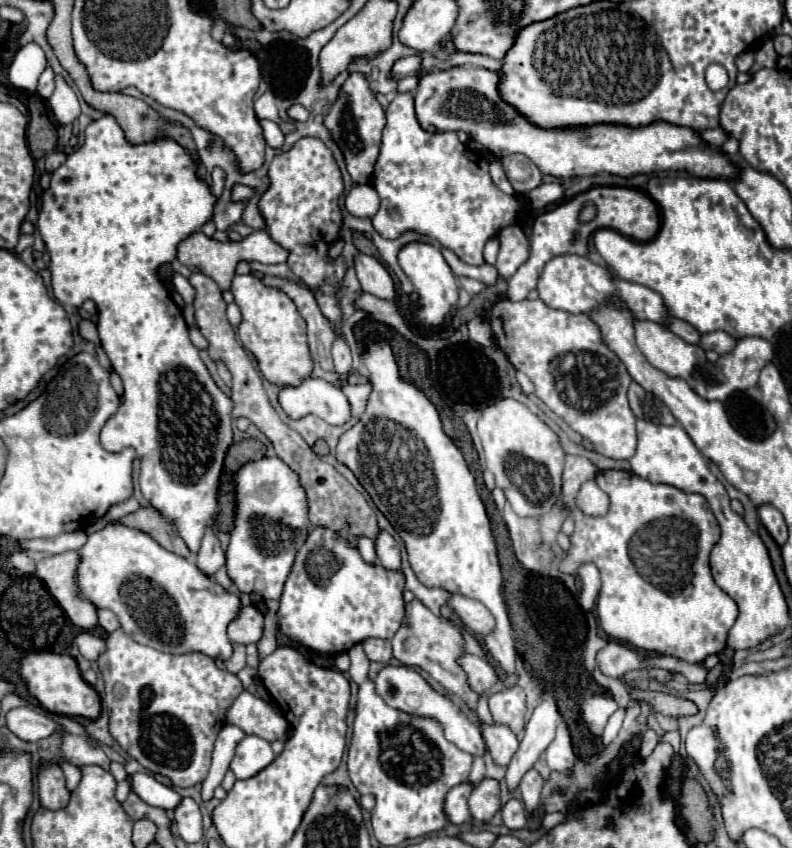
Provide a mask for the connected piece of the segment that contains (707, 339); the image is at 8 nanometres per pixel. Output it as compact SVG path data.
M718 330L718 332L712 332L712 334L704 334L702 340L700 340L700 346L702 346L704 350L714 350L714 352L718 352L720 356L732 352L736 344L738 344L736 338L732 338L730 334L724 334L724 332L720 332L720 330Z

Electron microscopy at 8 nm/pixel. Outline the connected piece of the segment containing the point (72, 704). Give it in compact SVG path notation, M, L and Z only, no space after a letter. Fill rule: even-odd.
M36 652L20 660L20 678L26 682L30 694L52 714L64 716L82 716L82 718L98 718L100 716L100 696L98 692L84 682L76 660L68 654L54 654L54 652Z

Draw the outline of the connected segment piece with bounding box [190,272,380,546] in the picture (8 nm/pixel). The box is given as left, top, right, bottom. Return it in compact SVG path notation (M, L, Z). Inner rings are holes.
M200 272L192 274L190 282L196 288L196 298L194 298L196 322L198 322L200 332L204 334L204 338L210 342L208 354L212 360L222 358L228 364L228 370L232 374L232 400L234 400L232 418L238 418L238 416L250 418L250 422L256 424L272 440L280 460L284 460L300 476L300 482L308 492L308 510L310 510L312 524L334 528L340 536L348 538L352 546L356 546L356 538L360 534L368 536L368 538L376 538L380 528L376 524L376 514L370 508L370 504L364 500L364 496L340 472L336 472L334 466L322 462L298 432L288 428L278 418L276 410L272 408L272 404L264 392L262 378L260 378L258 370L254 368L246 350L238 344L236 334L234 334L230 322L226 320L226 302L222 298L222 290L216 286L216 282L212 278L208 278L206 274L200 274Z

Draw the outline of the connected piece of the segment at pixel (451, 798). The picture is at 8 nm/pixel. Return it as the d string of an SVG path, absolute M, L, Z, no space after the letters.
M462 782L450 790L444 802L446 816L452 824L466 824L472 820L472 814L468 814L468 794L472 794L474 784L472 782Z

